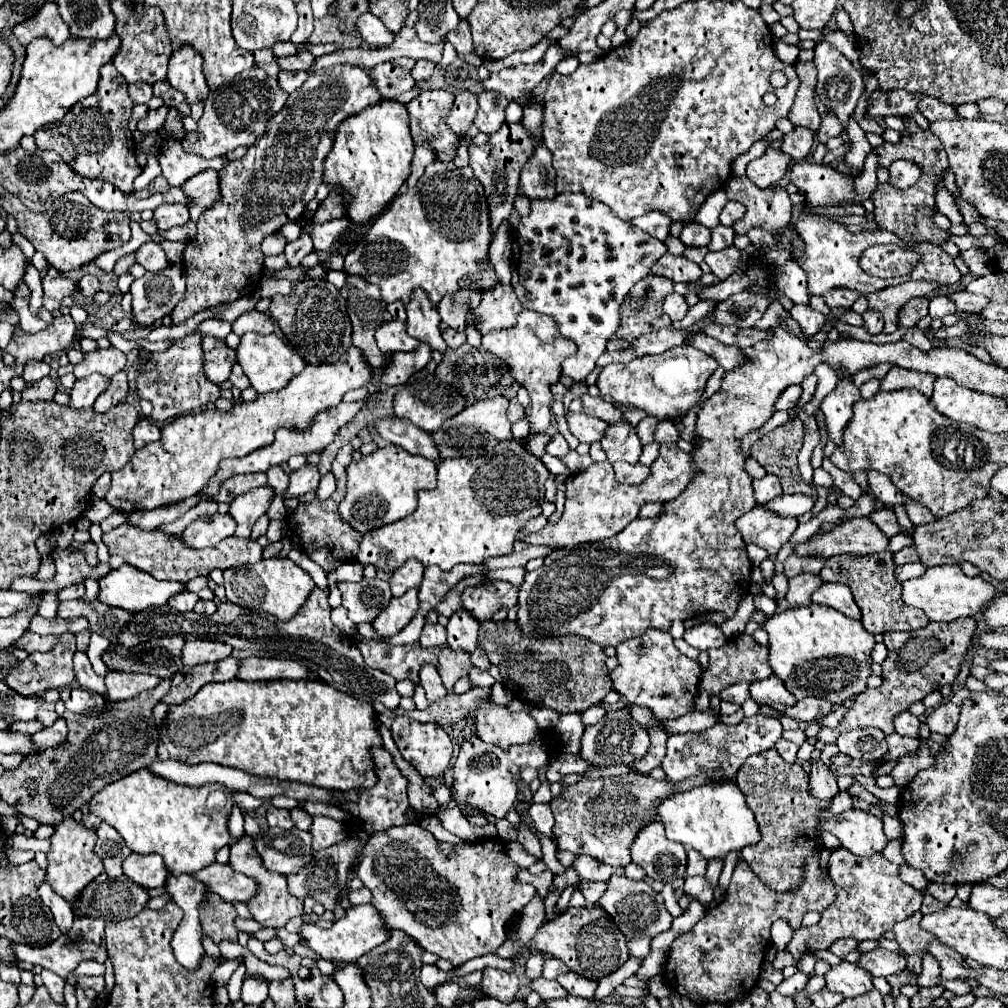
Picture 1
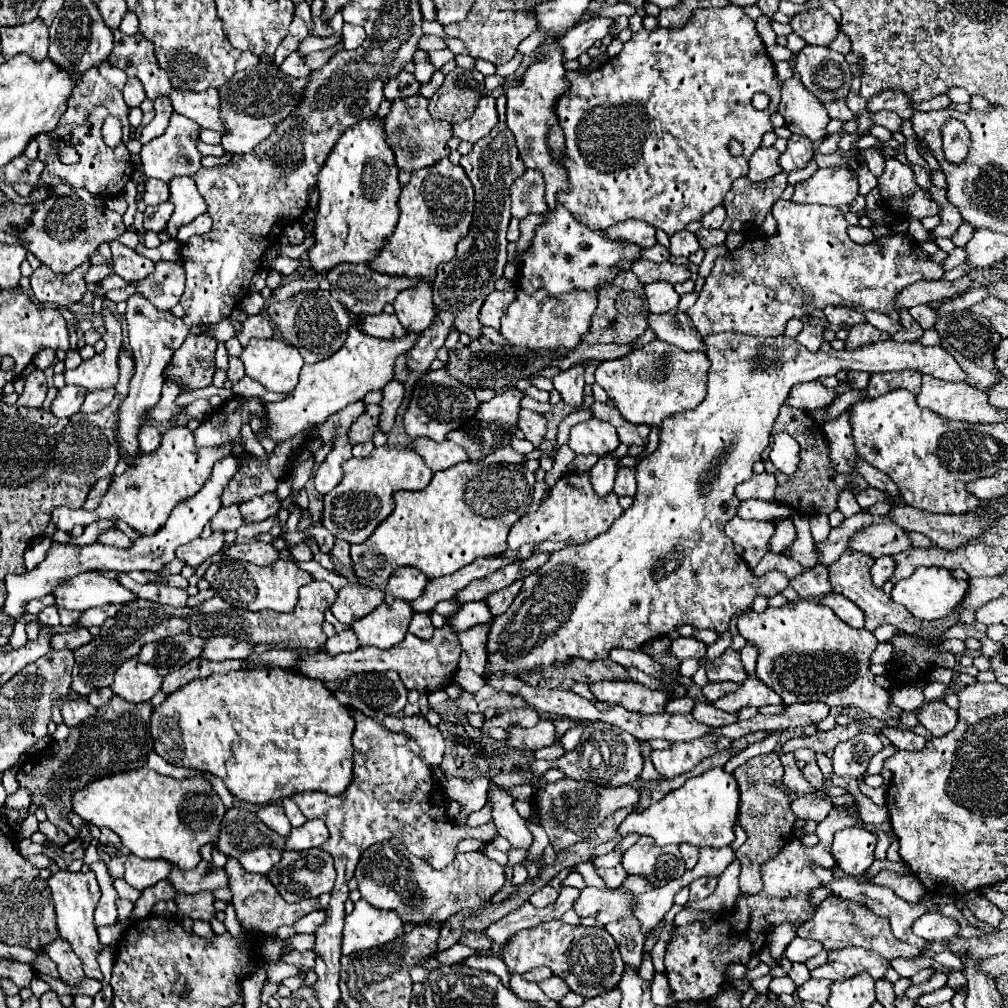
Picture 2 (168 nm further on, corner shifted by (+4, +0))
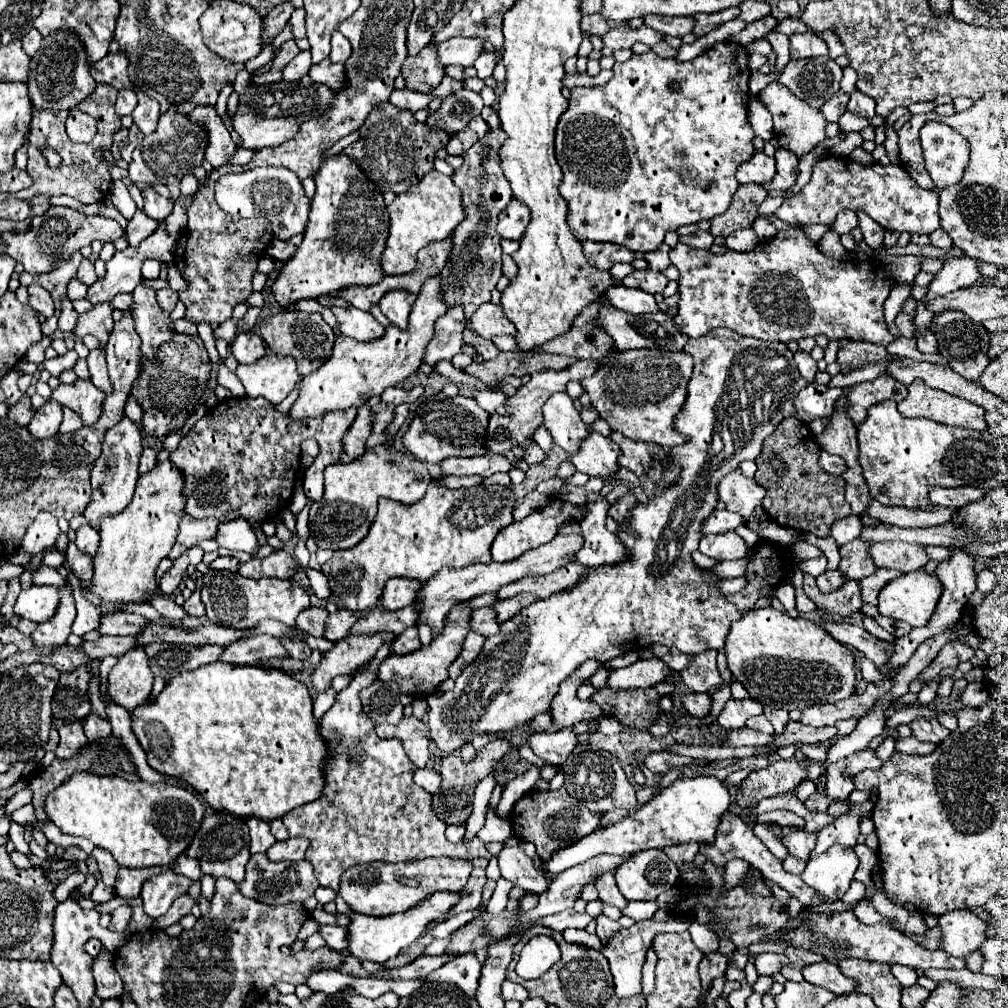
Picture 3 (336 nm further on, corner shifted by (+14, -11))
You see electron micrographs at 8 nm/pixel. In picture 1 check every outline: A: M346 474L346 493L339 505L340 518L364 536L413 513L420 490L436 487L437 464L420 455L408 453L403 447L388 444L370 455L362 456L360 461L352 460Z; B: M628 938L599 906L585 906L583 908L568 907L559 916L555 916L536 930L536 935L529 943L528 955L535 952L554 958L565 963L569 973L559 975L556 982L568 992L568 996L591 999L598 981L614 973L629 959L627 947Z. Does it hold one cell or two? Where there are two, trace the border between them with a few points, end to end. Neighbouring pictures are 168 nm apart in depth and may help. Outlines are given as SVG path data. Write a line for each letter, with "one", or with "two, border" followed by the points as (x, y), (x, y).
A: one
B: two, border (569, 972), (576, 972), (596, 982)

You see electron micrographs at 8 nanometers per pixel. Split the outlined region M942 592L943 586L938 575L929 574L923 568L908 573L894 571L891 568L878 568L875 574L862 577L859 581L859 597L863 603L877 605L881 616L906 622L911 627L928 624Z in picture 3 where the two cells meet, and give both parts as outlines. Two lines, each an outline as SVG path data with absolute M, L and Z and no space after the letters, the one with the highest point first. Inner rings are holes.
M878 568L875 574L862 577L859 581L859 597L863 603L877 605L878 593L884 585L901 576L903 572L894 571L891 568Z
M920 568L914 572L902 573L895 580L890 580L878 593L877 608L881 616L906 622L911 627L928 624L938 600L941 599L943 586L935 573L929 574Z

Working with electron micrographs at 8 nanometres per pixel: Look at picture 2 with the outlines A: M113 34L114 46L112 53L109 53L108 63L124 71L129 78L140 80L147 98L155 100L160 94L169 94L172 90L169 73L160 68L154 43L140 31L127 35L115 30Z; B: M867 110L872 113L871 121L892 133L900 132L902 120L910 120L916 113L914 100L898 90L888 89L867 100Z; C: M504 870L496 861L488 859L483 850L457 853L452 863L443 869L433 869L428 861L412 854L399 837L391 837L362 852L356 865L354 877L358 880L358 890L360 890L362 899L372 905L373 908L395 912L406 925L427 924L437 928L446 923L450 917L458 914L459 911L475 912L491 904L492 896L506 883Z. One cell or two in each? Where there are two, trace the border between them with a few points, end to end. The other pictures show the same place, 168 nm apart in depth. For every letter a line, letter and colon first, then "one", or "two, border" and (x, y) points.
A: one
B: two, border (872, 114), (880, 110), (890, 110), (902, 119)
C: one

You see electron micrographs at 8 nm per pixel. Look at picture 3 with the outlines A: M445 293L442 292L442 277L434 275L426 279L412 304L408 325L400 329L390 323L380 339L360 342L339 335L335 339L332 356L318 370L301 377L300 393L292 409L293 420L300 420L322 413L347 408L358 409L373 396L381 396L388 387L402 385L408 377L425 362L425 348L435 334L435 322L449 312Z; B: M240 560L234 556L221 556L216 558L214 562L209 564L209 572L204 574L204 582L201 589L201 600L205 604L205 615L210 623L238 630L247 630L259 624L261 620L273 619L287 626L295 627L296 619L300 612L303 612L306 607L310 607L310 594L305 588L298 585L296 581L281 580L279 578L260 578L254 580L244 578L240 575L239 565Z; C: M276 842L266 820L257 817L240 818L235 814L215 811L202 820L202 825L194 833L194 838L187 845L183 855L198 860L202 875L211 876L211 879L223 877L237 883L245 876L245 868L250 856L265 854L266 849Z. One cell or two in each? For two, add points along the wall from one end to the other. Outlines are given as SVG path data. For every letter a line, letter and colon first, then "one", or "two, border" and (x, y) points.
A: one
B: two, border (209, 570), (228, 569), (237, 572)
C: two, border (247, 819), (248, 851), (251, 854)

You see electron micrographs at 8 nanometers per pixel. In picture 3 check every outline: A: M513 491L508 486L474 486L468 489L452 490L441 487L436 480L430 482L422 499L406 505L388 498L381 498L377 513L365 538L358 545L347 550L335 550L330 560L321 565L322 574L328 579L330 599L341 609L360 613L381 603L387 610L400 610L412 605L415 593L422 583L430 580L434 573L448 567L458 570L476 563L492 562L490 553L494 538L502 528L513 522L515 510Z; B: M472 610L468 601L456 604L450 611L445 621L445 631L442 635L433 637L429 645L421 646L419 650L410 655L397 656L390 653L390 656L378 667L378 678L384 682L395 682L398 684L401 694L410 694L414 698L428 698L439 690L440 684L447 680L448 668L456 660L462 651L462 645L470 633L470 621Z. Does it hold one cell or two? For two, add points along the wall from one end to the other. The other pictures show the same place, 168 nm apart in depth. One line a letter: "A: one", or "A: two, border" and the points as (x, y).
A: two, border (421, 583), (415, 578), (404, 576), (391, 577), (383, 587), (380, 601)
B: one

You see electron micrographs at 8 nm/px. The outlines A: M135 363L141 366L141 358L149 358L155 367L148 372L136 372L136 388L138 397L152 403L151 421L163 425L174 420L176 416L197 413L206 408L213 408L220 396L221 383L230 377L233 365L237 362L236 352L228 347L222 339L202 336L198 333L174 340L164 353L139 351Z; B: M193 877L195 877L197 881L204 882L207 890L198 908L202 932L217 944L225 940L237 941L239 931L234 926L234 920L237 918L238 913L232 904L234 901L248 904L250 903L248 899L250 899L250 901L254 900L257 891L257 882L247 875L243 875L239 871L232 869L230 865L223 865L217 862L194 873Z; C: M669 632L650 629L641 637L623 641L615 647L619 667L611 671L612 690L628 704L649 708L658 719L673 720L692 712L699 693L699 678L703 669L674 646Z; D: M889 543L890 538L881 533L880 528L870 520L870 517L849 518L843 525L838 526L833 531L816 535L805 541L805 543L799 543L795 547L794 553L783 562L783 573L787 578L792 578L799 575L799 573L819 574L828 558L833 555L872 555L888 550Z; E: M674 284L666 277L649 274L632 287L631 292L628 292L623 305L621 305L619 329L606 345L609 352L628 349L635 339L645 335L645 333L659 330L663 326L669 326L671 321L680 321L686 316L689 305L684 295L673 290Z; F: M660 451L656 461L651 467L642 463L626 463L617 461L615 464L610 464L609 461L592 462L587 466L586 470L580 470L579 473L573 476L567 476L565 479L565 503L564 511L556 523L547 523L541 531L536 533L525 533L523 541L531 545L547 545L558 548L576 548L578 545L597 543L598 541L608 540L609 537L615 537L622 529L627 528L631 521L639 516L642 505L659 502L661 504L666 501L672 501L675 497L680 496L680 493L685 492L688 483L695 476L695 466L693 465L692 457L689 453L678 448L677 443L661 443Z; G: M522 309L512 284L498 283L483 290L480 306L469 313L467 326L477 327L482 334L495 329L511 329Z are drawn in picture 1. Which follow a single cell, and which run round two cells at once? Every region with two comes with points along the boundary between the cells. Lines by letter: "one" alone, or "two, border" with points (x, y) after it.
A: two, border (203, 336), (200, 343), (203, 373), (209, 380), (218, 385)
B: two, border (207, 892), (214, 892), (232, 903)
C: one
D: two, border (794, 552), (800, 555), (821, 555), (827, 558)
E: two, border (673, 290), (663, 299), (661, 304), (661, 309), (671, 320)
F: two, border (613, 464), (615, 480), (624, 484), (637, 484), (641, 482), (648, 476), (651, 467)
G: one

